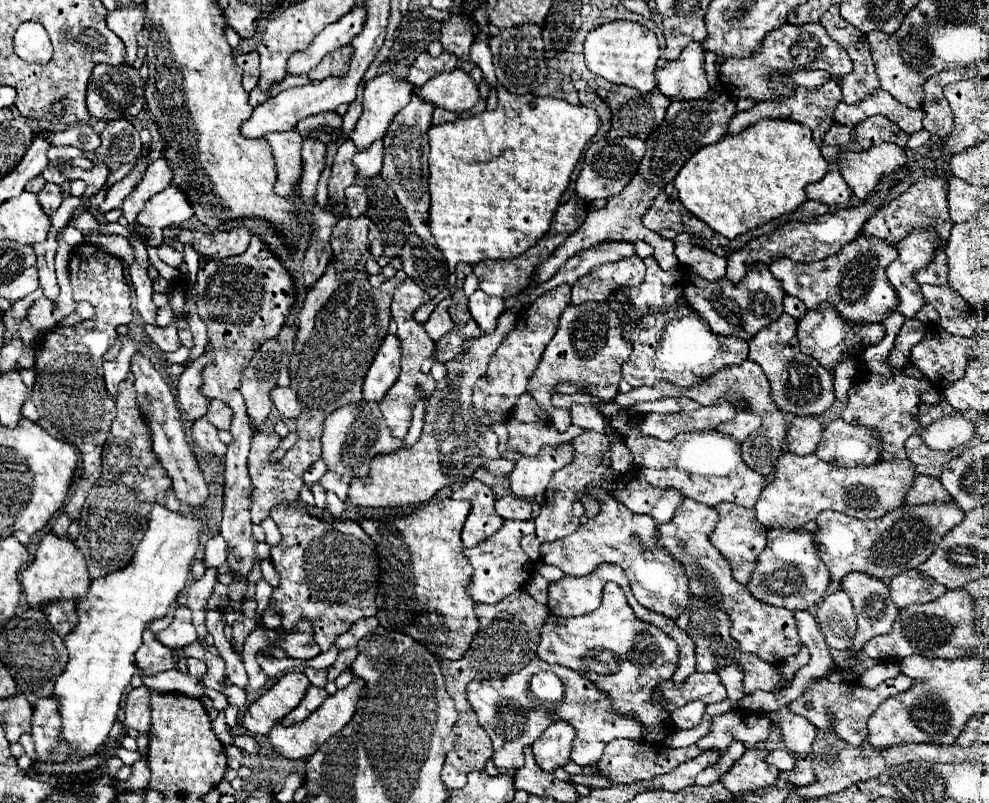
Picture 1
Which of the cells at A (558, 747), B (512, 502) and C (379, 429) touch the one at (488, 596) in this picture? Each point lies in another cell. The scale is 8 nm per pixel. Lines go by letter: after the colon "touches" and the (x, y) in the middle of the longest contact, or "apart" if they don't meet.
A: apart
B: touches (518, 520)
C: apart

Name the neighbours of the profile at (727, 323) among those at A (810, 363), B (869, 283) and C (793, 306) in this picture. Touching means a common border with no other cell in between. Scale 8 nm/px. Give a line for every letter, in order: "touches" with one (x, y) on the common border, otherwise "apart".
A: touches (766, 326)
B: touches (777, 279)
C: touches (782, 304)

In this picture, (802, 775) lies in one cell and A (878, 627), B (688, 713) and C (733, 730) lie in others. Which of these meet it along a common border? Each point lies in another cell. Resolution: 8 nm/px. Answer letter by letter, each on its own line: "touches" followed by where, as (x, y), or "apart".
A: apart
B: apart
C: apart

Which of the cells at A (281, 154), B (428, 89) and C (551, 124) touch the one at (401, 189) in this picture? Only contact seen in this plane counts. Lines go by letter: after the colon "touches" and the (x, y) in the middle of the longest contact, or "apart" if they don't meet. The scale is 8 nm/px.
A: apart
B: touches (424, 100)
C: touches (427, 187)

